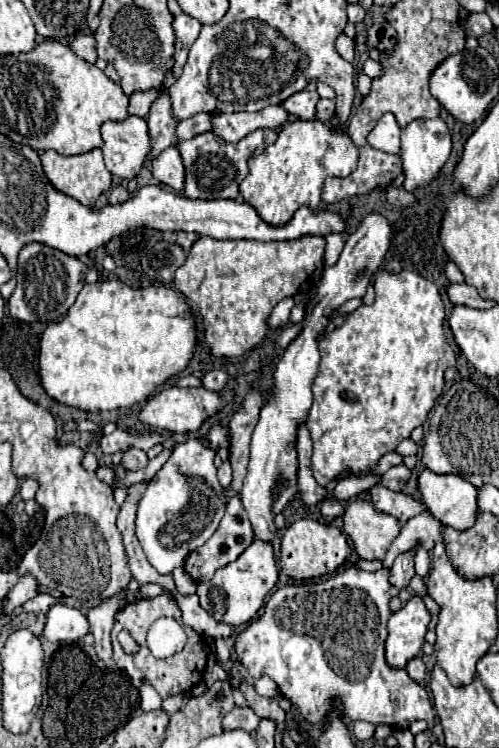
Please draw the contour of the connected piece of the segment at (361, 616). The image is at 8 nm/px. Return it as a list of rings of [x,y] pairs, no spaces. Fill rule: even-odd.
[[[351,566],[317,584],[281,586],[271,592],[259,616],[235,634],[235,652],[253,678],[259,678],[261,674],[271,676],[277,682],[279,692],[299,708],[305,720],[313,724],[323,720],[335,694],[339,694],[339,702],[343,702],[343,716],[351,720],[367,720],[375,726],[387,724],[399,730],[409,728],[415,720],[433,722],[435,710],[427,690],[411,680],[407,670],[391,668],[385,660],[387,620],[391,616],[389,600],[393,596],[399,596],[399,588],[389,582],[387,568],[365,572]]]

